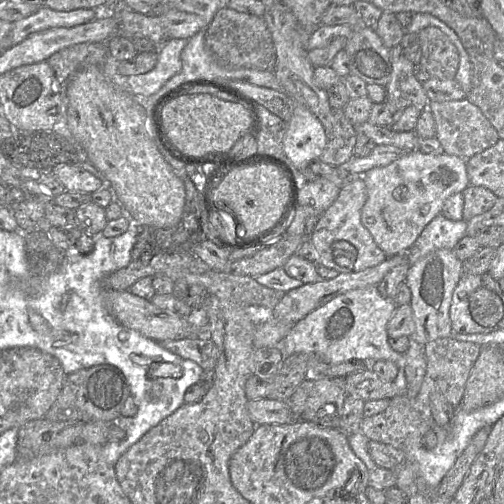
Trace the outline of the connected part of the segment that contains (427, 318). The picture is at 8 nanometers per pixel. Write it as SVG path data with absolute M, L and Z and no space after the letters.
M450 249L434 250L412 264L405 283L410 289L415 332L412 337L421 345L452 336L449 309L453 291L462 275L462 261Z

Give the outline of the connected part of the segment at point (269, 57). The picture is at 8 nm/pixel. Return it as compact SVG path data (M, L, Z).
M229 7L219 9L209 24L205 35L206 46L220 67L247 68L275 72L276 51L265 19Z

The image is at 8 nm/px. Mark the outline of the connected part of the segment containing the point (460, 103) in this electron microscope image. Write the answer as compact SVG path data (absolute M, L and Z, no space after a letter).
M468 99L429 102L427 109L433 114L436 124L436 138L444 153L465 160L492 147L500 139L497 131L483 115L481 110Z

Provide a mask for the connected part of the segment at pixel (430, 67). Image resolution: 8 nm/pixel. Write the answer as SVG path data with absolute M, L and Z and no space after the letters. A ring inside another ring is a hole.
M426 27L418 32L421 46L419 66L430 77L452 80L457 74L460 57L448 36L437 27Z

